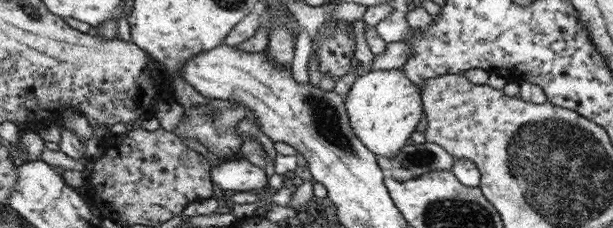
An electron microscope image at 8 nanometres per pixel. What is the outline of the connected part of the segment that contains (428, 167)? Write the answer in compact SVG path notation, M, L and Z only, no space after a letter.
M424 142L402 146L393 158L375 156L375 160L385 174L395 165L396 169L403 167L416 177L429 171L451 171L454 158L439 145Z

